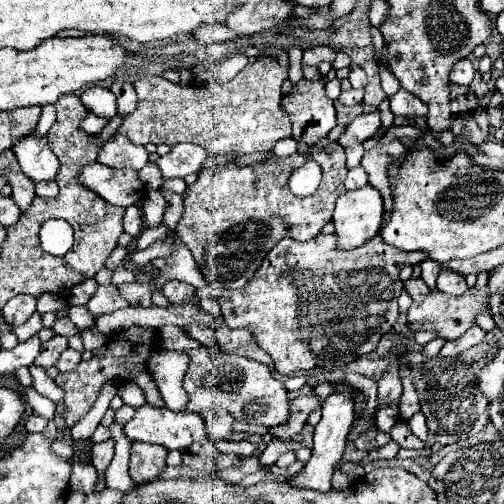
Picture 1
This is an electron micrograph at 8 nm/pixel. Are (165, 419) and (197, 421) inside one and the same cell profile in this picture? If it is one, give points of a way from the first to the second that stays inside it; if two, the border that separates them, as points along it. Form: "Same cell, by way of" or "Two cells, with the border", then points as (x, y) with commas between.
Same cell, by way of (181, 423)

